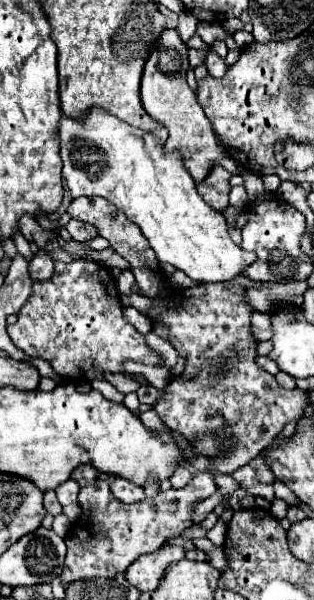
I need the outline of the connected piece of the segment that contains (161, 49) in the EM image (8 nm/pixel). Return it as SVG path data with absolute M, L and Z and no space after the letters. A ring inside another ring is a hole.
M164 29L146 59L142 73L140 99L146 113L170 131L166 145L176 145L178 153L182 155L186 171L192 175L196 183L206 179L212 165L222 165L230 173L238 173L240 171L238 165L228 155L224 155L224 149L216 143L214 129L208 117L204 115L204 109L198 105L194 91L186 83L186 73L188 73L188 47L180 39L176 29Z

